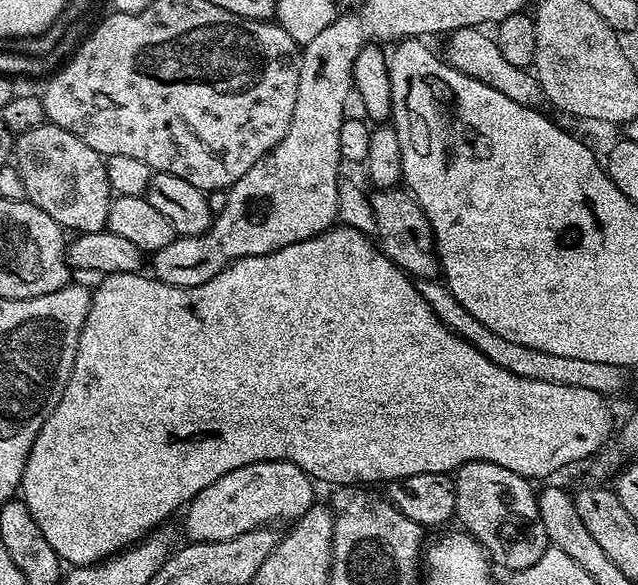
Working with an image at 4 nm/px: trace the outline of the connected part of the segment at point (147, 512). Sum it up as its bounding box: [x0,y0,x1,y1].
[19,226,612,565]

